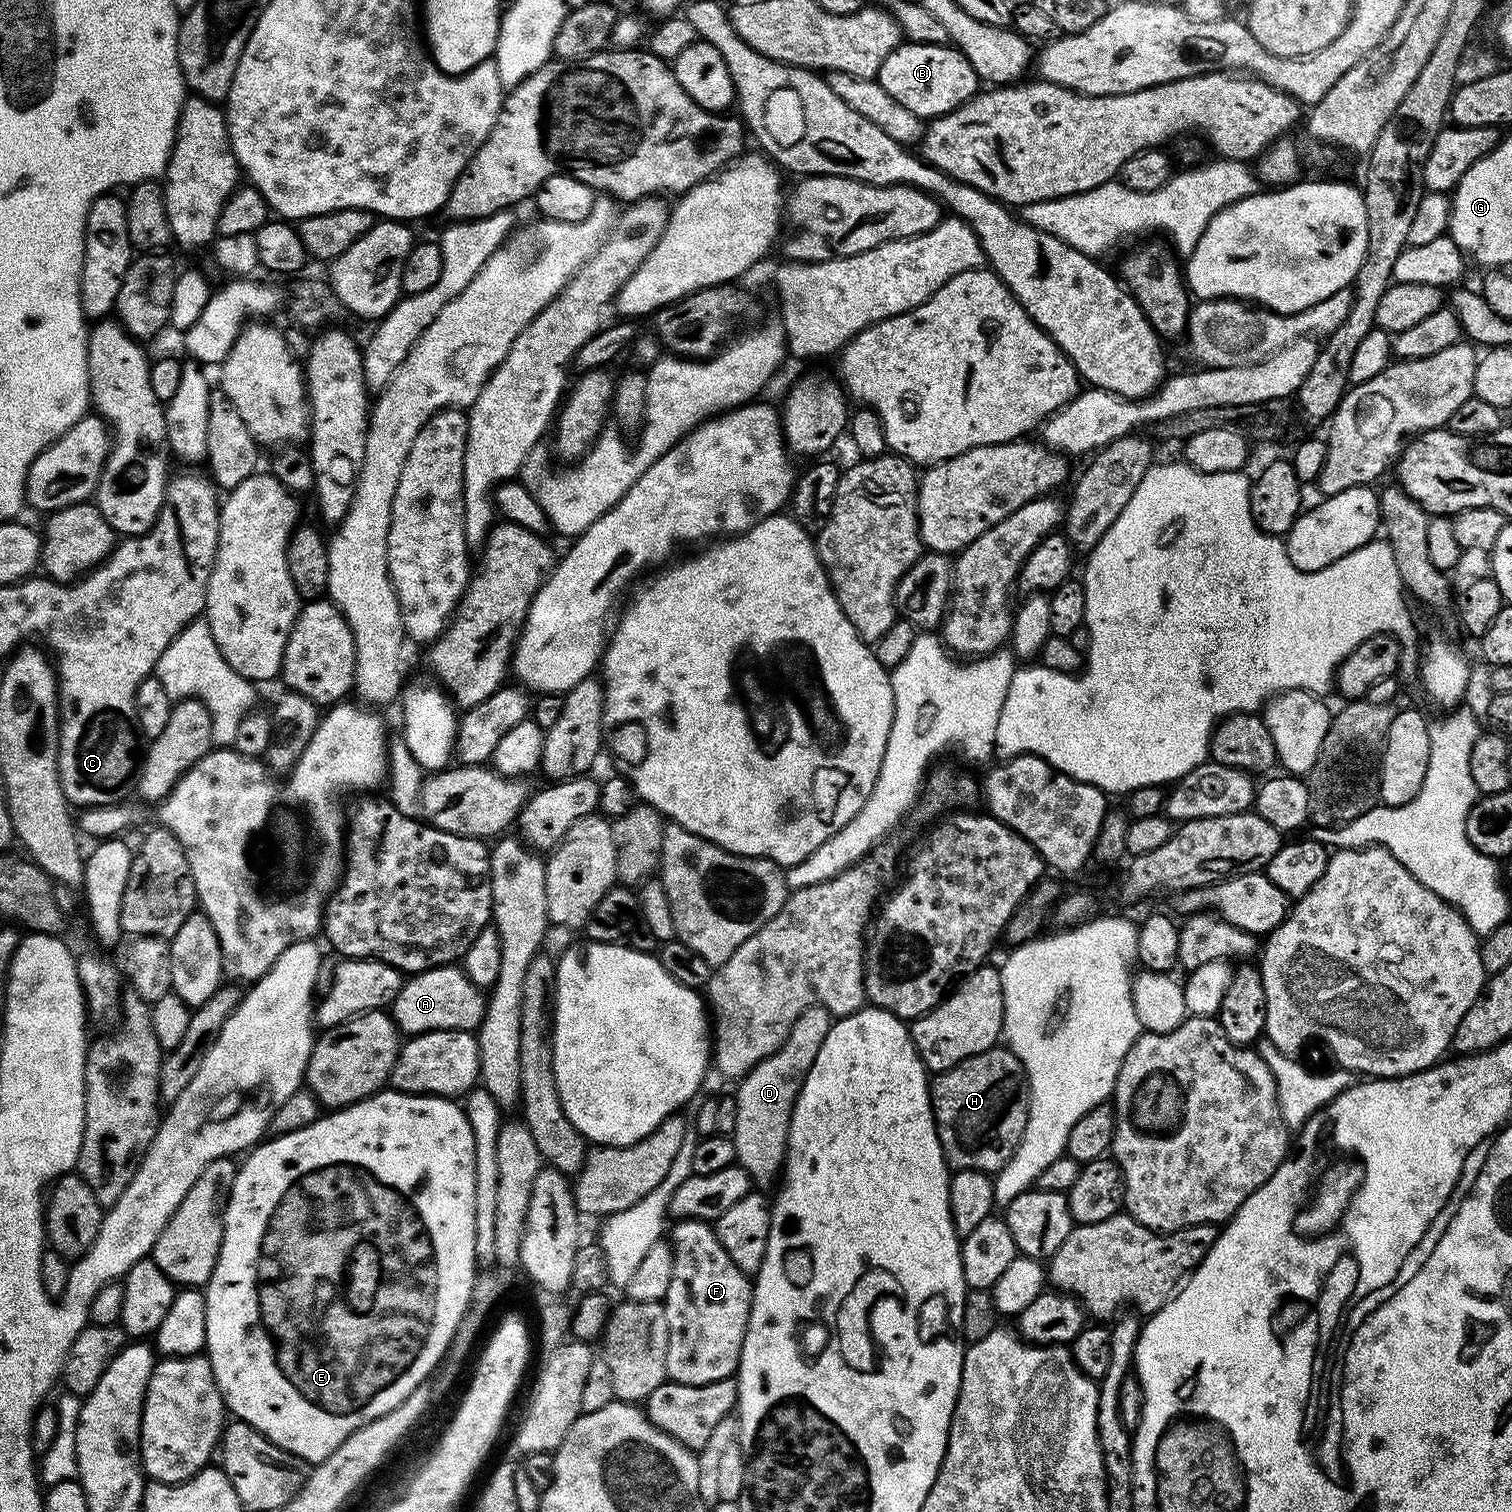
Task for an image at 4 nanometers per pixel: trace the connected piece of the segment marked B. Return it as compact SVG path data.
M901 42L900 45L882 62L878 82L894 102L906 106L917 118L935 118L951 112L957 105L963 104L974 96L978 90L976 72L966 62L966 58L954 47L948 44L921 44L919 42Z

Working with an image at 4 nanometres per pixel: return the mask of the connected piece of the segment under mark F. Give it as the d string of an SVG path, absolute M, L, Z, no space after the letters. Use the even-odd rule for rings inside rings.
M676 1220L670 1228L670 1243L674 1250L674 1278L670 1278L670 1286L666 1290L663 1298L664 1313L666 1314L666 1334L668 1341L666 1342L666 1370L668 1371L668 1380L673 1384L689 1384L690 1386L702 1386L710 1382L718 1382L719 1380L729 1379L740 1366L740 1355L742 1354L742 1342L746 1338L746 1326L750 1318L750 1310L752 1309L752 1285L753 1281L745 1272L740 1272L738 1266L734 1262L734 1258L730 1258L730 1254L726 1254L726 1250L720 1242L716 1229L709 1221L706 1220Z

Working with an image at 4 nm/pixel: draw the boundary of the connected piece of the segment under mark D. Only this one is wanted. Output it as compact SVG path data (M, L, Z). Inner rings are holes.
M819 1006L807 1008L794 1022L786 1042L782 1042L770 1058L762 1058L762 1062L735 1085L738 1122L734 1122L731 1138L736 1163L748 1171L748 1177L757 1189L768 1190L772 1183L775 1185L781 1179L788 1155L792 1111L810 1074L810 1066L814 1066L814 1058L818 1058L818 1050L822 1050L822 1042L826 1042L826 1034L830 1034L833 1023L833 1017L826 1009Z

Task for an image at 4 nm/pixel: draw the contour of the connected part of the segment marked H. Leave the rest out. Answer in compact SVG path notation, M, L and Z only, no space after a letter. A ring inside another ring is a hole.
M997 1046L966 1058L950 1070L935 1073L931 1077L928 1093L932 1099L936 1133L949 1169L969 1168L995 1174L1002 1166L1006 1166L1026 1130L1028 1117L1028 1075L1024 1073L1022 1062L1013 1054L1011 1048Z

